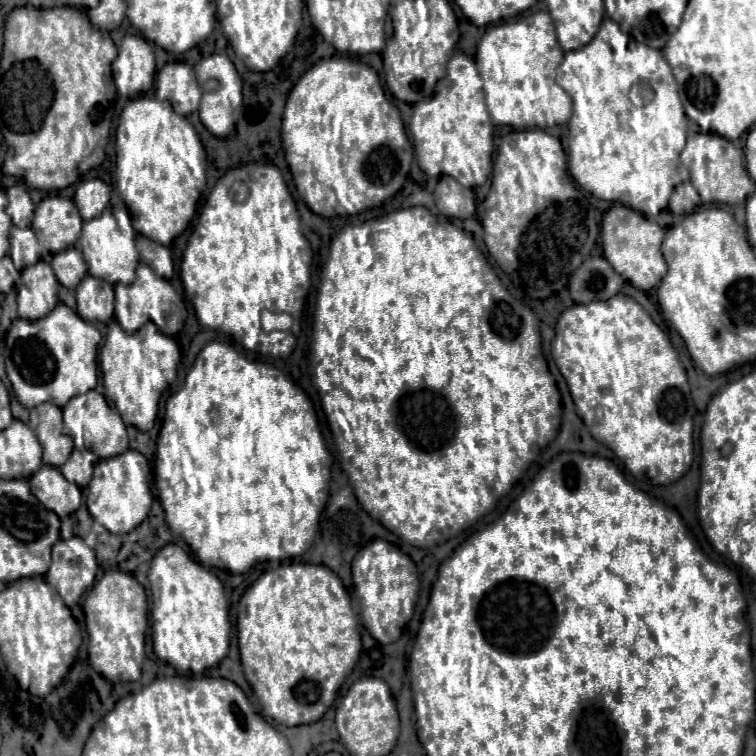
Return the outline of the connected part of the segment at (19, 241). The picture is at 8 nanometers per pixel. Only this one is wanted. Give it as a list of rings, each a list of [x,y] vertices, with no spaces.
[[[18,228],[10,230],[10,258],[14,260],[16,270],[24,266],[36,264],[40,260],[40,244],[32,232],[32,228]]]

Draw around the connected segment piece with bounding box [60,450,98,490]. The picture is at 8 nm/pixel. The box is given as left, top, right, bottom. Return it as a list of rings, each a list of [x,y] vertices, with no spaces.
[[[74,450],[72,456],[68,458],[68,462],[66,462],[60,470],[62,470],[62,474],[66,476],[66,480],[70,480],[70,482],[78,484],[82,490],[86,490],[86,486],[88,486],[88,482],[90,482],[92,468],[94,468],[96,462],[98,462],[96,456]]]

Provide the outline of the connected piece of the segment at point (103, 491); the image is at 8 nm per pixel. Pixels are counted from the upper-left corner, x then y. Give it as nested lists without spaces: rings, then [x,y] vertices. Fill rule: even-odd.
[[[126,450],[124,454],[100,460],[96,464],[92,482],[88,486],[90,494],[86,500],[86,506],[92,518],[100,522],[112,534],[126,534],[134,530],[148,516],[150,506],[152,506],[148,474],[150,474],[148,460],[136,450]]]

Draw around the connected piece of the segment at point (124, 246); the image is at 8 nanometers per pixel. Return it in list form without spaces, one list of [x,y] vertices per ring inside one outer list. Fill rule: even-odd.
[[[108,207],[100,216],[84,222],[78,246],[84,254],[88,274],[96,276],[96,278],[104,278],[106,282],[112,282],[112,284],[118,284],[118,282],[132,284],[136,266],[138,266],[138,250],[136,250],[135,239],[136,232],[126,208]]]

